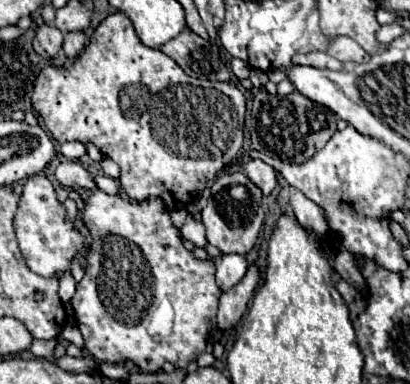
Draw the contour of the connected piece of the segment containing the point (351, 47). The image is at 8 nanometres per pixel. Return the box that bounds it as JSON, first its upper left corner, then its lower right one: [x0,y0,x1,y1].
[327,36,371,64]

